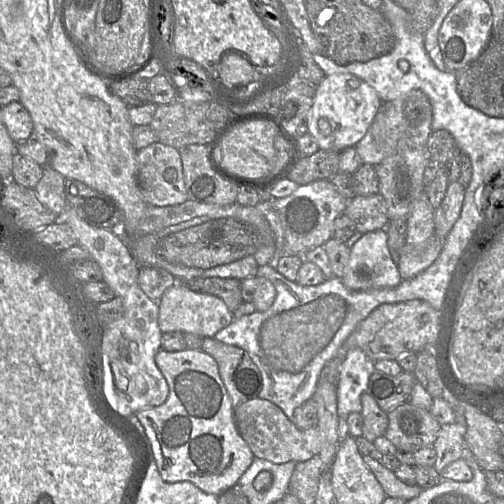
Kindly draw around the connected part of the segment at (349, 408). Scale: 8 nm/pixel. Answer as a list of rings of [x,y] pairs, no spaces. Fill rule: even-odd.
[[[360,348],[350,349],[340,364],[337,381],[337,411],[339,417],[362,411],[361,395],[367,391],[374,361]]]

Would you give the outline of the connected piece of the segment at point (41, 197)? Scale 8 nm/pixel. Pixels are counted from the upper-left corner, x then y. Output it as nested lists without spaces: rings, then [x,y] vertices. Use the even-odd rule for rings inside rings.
[[[49,165],[43,166],[43,174],[34,188],[38,200],[60,219],[66,208],[65,177]]]

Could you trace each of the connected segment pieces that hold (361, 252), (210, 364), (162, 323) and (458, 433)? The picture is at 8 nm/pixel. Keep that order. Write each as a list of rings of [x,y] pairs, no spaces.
[[[386,228],[364,233],[351,247],[342,281],[353,291],[393,288],[401,283],[388,248]]]
[[[160,349],[155,362],[169,387],[167,400],[160,406],[135,413],[143,425],[161,478],[168,483],[188,481],[207,494],[220,495],[234,485],[254,460],[254,454],[240,435],[231,398],[221,379],[216,360],[201,349],[170,352]]]
[[[182,283],[168,288],[158,301],[158,306],[158,322],[162,333],[189,332],[200,335],[203,338],[213,337],[218,331],[227,327],[234,320],[234,314],[228,309],[221,298],[190,290],[182,285]]]
[[[455,422],[441,425],[433,447],[436,451],[435,470],[441,471],[453,461],[462,457],[464,446],[464,427]]]

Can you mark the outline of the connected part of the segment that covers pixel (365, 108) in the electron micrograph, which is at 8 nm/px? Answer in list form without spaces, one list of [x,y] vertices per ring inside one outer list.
[[[353,74],[325,75],[317,85],[314,101],[309,111],[308,132],[317,140],[321,150],[342,151],[345,148],[355,146],[365,136],[382,103],[376,90]]]

